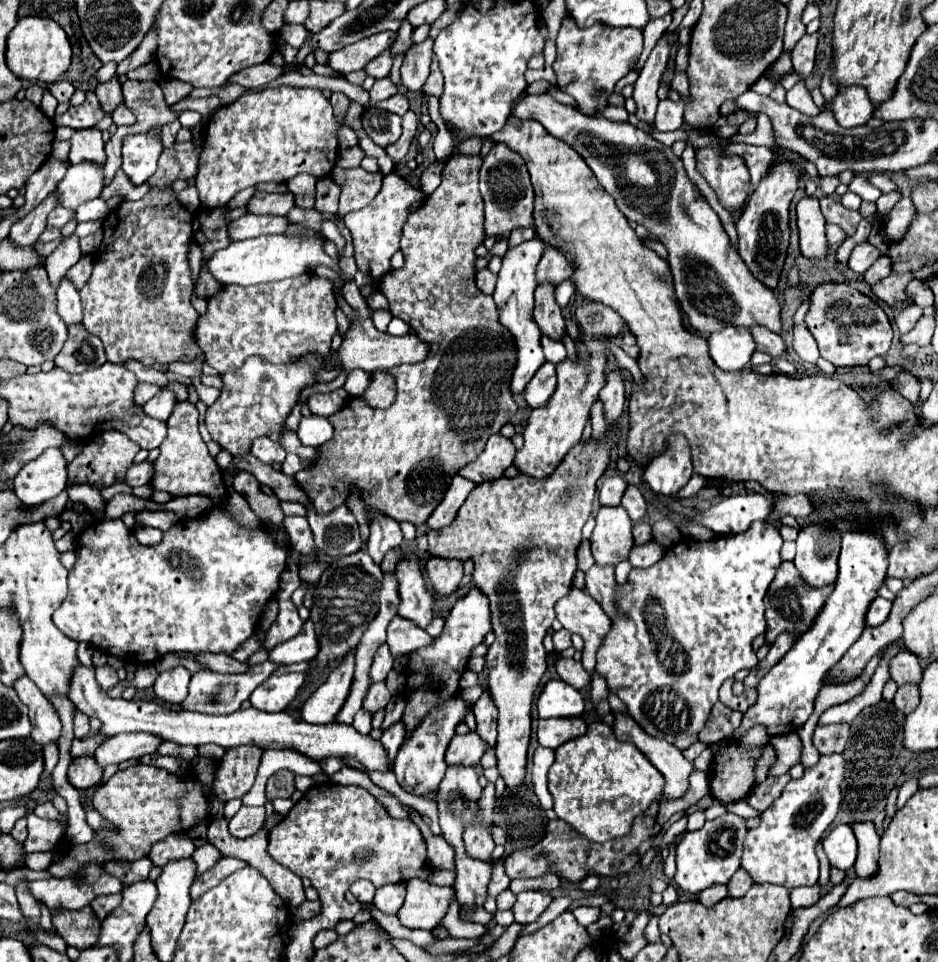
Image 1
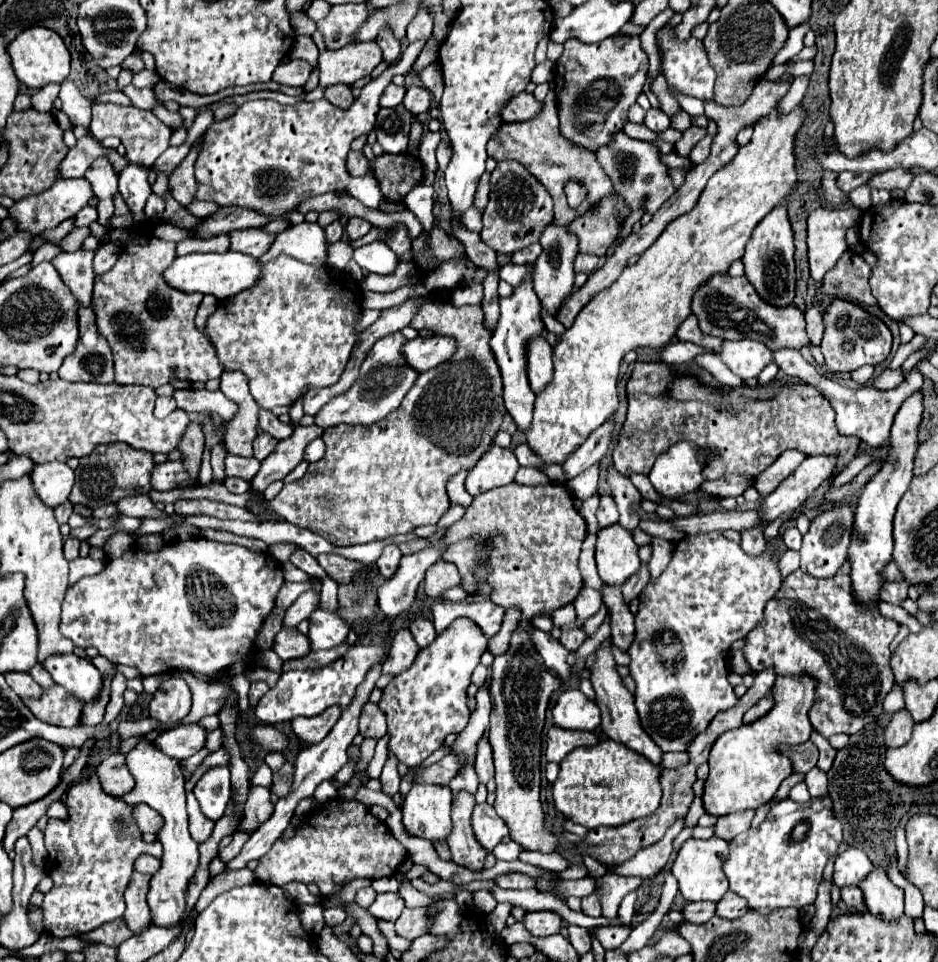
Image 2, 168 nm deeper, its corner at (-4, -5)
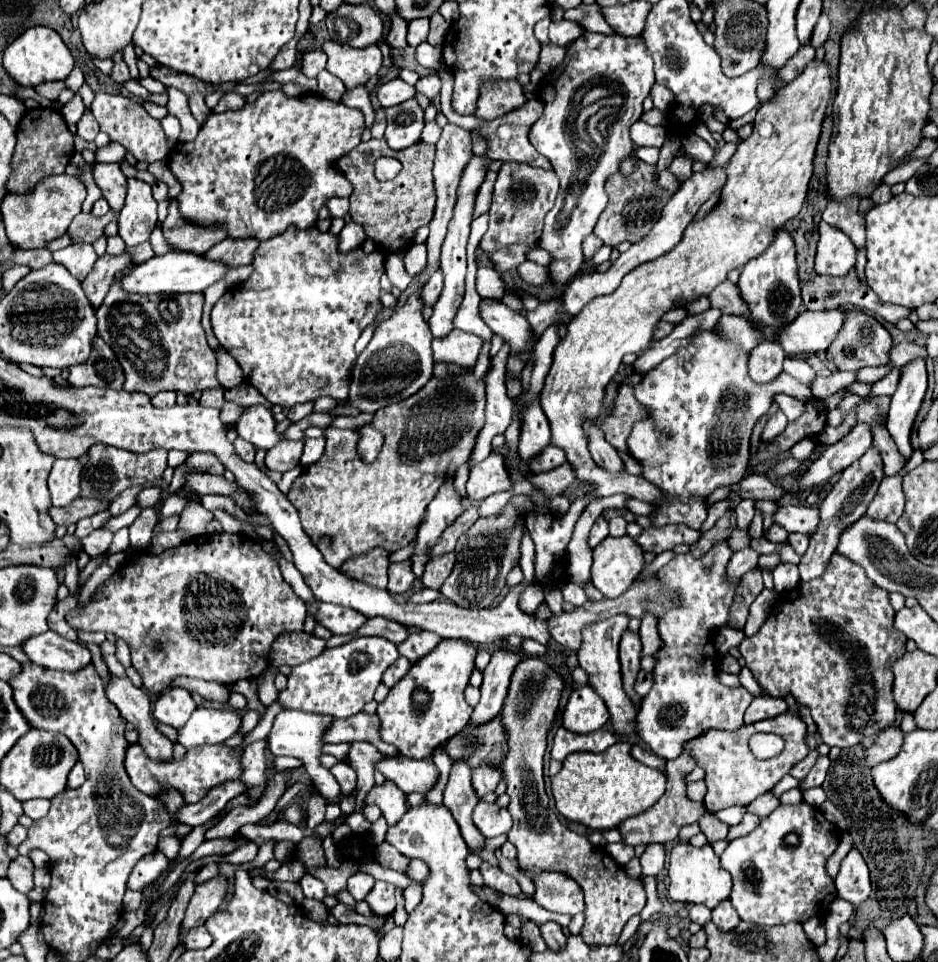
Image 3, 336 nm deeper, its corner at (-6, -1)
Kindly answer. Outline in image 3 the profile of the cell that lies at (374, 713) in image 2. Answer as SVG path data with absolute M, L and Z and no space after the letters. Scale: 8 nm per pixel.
M359 712L359 714L351 716L351 718L347 718L347 720L333 720L331 726L327 728L327 734L323 734L323 742L333 742L333 744L357 742L357 740L371 742L383 754L389 754L389 756L397 756L399 754L393 746L385 744L379 738L377 714L371 716L371 714Z

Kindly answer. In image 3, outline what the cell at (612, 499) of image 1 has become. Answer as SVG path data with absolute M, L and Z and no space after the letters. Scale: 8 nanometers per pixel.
M601 516L595 524L593 524L593 528L591 528L591 532L589 532L589 548L595 548L599 542L603 542L605 538L609 536L609 526L607 526L607 520Z

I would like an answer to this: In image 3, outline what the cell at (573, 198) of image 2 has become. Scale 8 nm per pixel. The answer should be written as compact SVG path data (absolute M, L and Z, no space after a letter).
M583 32L583 38L577 38L569 48L563 64L547 74L549 88L539 88L539 98L543 102L543 116L531 126L529 140L531 144L549 158L553 172L561 180L561 192L557 196L555 208L545 218L545 230L539 240L539 246L545 248L555 262L551 264L553 284L563 286L567 284L579 270L583 258L581 242L589 236L595 228L595 222L603 208L607 206L607 192L605 180L613 172L619 170L619 164L627 154L633 152L633 142L629 138L629 128L637 122L643 114L643 100L649 96L649 90L655 82L651 54L643 46L643 38L623 38L617 34L593 34Z

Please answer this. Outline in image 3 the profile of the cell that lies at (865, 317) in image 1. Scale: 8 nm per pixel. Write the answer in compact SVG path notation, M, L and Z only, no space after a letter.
M849 312L839 332L837 340L827 348L827 360L831 360L837 370L859 370L863 366L885 366L889 362L889 350L893 342L889 332L875 320L863 312Z

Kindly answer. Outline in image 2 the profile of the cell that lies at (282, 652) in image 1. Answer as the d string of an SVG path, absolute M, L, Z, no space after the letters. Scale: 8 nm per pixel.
M319 608L309 616L307 638L309 638L313 652L339 646L345 640L347 632L349 632L349 626L341 618L337 618L337 614L333 612L325 612Z

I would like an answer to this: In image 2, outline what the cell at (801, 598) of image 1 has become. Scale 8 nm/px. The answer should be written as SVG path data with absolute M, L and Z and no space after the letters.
M843 564L841 570L829 580L817 580L801 570L795 570L783 580L781 590L775 598L771 598L765 606L765 618L759 624L759 630L751 630L747 636L747 644L743 648L745 660L755 672L765 668L775 668L777 674L809 674L819 686L815 694L815 704L809 710L809 720L825 738L833 734L855 734L865 724L877 720L881 712L881 704L889 690L893 688L893 672L889 670L889 644L895 638L899 624L883 618L877 608L859 608L851 594L849 580L849 564Z

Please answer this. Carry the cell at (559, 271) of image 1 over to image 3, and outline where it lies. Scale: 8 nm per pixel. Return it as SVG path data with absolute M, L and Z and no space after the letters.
M589 234L585 240L583 240L583 254L585 254L585 258L587 260L591 260L593 258L593 254L601 248L601 240L599 238L595 238L595 234Z

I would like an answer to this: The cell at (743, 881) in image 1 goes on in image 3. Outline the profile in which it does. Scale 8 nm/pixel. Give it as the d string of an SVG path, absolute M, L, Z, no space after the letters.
M725 900L725 902L721 902L715 910L713 910L713 924L719 928L719 930L723 930L723 932L727 932L727 930L735 930L735 926L739 926L739 914L735 914L735 908L731 906L731 902L729 900Z

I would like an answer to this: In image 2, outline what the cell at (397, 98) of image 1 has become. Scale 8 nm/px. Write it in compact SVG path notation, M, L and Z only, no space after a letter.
M409 86L407 94L403 98L403 106L411 114L423 114L423 112L427 112L429 106L431 106L431 94L429 94L429 90L425 90L423 86Z

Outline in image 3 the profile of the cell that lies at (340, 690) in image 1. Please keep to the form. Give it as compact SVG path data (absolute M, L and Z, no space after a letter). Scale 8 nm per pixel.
M285 710L285 712L279 712L277 718L275 718L275 724L271 728L271 734L267 738L267 744L269 744L269 750L273 756L295 756L303 762L307 774L313 778L313 782L317 784L317 790L319 794L327 800L327 804L339 804L341 802L341 790L339 790L339 784L335 780L335 776L323 768L319 764L319 758L321 758L321 746L323 746L323 734L325 730L329 728L331 724L331 716L321 716L321 714L307 714L307 712L295 712L295 710Z

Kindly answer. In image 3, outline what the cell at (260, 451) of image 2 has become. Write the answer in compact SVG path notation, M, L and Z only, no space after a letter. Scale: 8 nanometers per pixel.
M263 404L247 406L235 422L235 430L243 440L251 442L255 448L269 450L281 440L281 436L275 432L275 420Z

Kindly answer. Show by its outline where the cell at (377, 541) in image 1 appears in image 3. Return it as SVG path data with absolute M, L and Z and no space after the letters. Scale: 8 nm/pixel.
M407 560L391 564L389 566L389 584L387 584L387 590L391 594L405 594L411 588L413 580L415 580L415 576L413 576L411 564L407 564Z

